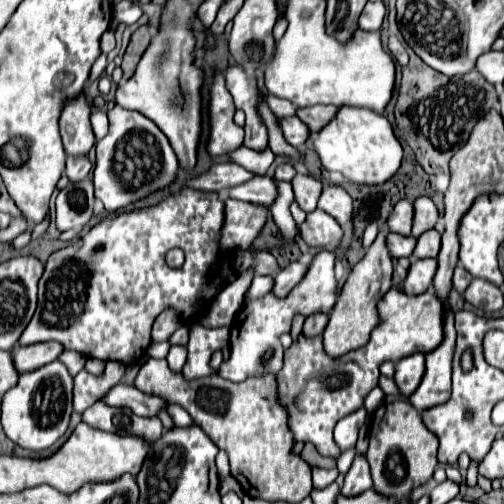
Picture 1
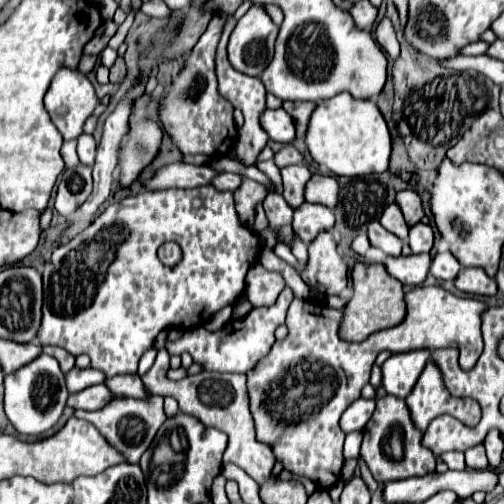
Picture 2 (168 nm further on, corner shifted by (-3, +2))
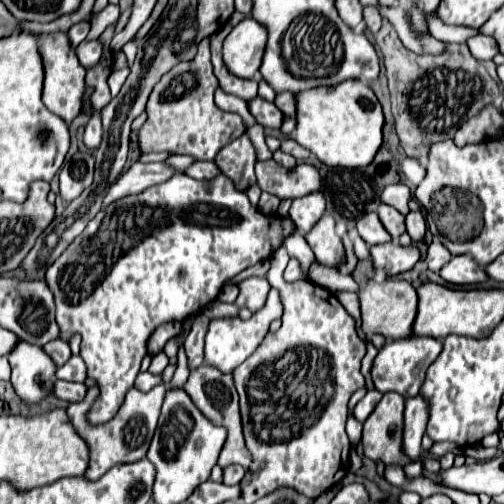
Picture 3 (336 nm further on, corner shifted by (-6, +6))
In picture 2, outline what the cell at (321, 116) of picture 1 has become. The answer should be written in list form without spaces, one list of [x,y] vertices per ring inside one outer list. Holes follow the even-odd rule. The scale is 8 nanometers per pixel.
[[[283,102],[283,110],[295,122],[295,144],[301,144],[305,140],[305,130],[309,114],[313,114],[313,106],[315,106],[313,102]]]

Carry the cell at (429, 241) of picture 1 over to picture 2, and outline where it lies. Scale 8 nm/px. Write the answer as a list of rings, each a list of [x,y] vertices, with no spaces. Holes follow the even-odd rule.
[[[417,222],[409,228],[409,246],[413,250],[413,254],[421,254],[421,252],[429,252],[433,248],[433,230],[429,224]]]

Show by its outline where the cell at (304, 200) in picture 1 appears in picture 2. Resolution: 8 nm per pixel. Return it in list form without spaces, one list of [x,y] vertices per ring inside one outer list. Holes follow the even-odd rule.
[[[295,164],[295,166],[285,166],[281,168],[281,180],[283,180],[283,198],[291,208],[297,208],[305,202],[303,198],[303,190],[305,190],[305,182],[309,180],[309,168],[303,164]]]

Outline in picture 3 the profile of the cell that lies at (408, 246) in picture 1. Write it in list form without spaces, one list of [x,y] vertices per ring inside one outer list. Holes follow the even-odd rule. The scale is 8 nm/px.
[[[376,212],[372,214],[364,214],[360,220],[358,220],[358,232],[360,236],[364,238],[364,242],[368,246],[376,246],[376,244],[386,244],[386,242],[392,242],[392,238],[388,238],[388,232],[384,230],[380,218]]]

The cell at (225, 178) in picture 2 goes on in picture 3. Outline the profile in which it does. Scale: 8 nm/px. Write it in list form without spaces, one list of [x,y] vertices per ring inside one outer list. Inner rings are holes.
[[[196,162],[186,170],[186,174],[196,180],[210,180],[220,176],[220,168],[214,162]]]

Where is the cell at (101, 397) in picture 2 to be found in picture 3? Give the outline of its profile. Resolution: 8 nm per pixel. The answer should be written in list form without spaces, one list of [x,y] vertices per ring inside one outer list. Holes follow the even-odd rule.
[[[56,380],[56,384],[54,384],[54,394],[66,402],[80,402],[80,398],[84,398],[86,392],[88,392],[86,384],[80,384],[80,382]]]

